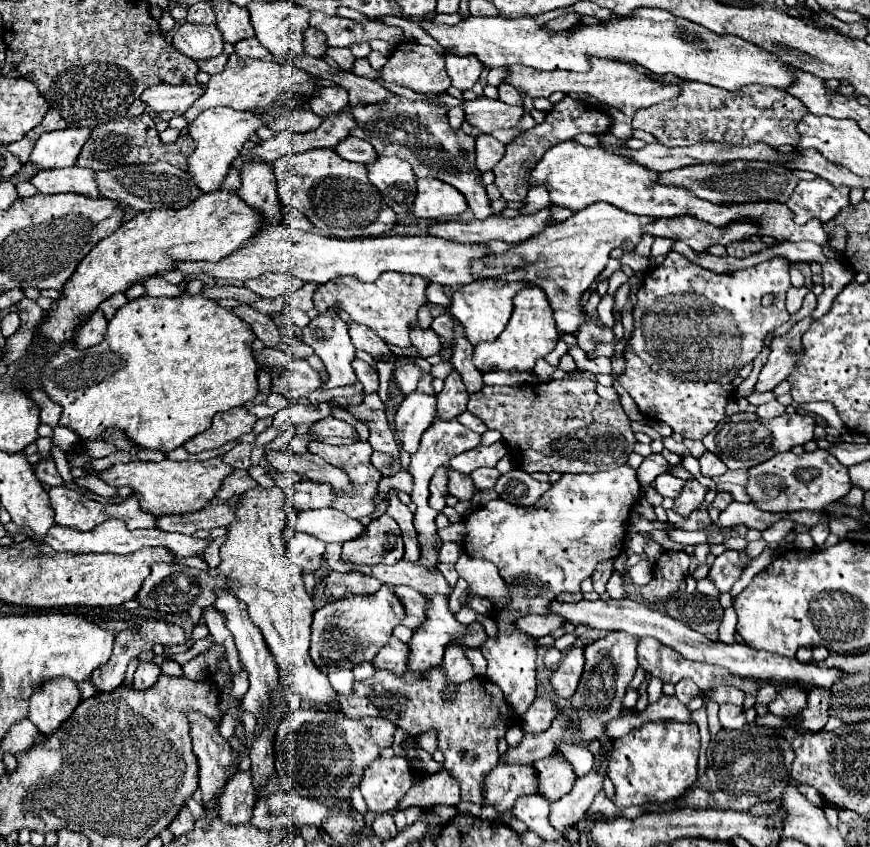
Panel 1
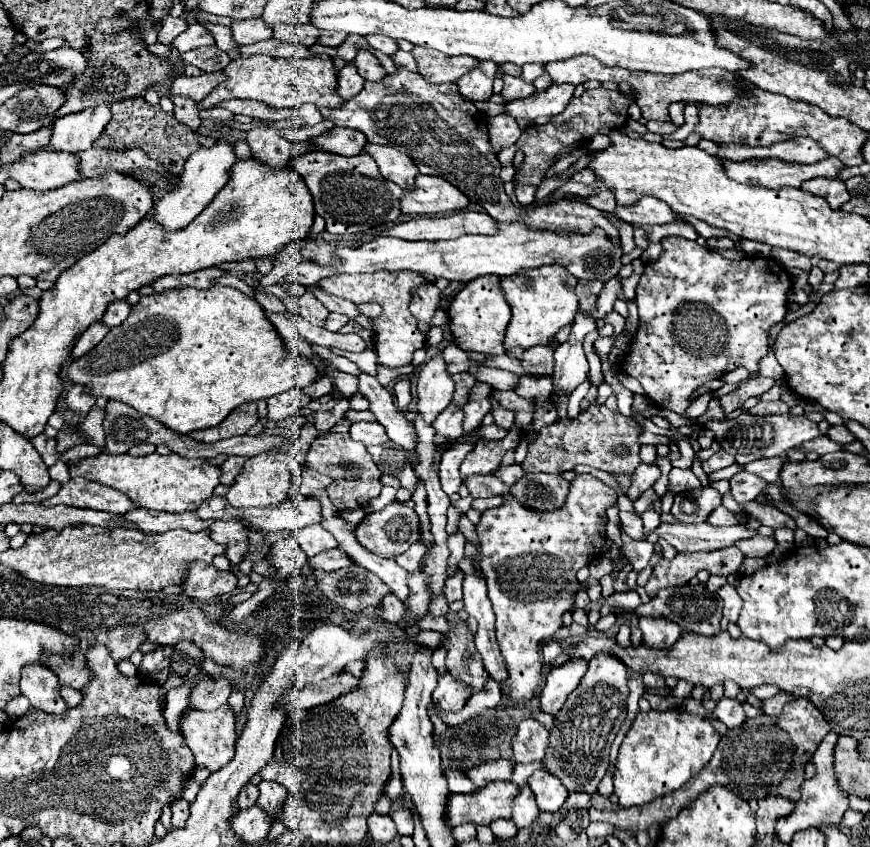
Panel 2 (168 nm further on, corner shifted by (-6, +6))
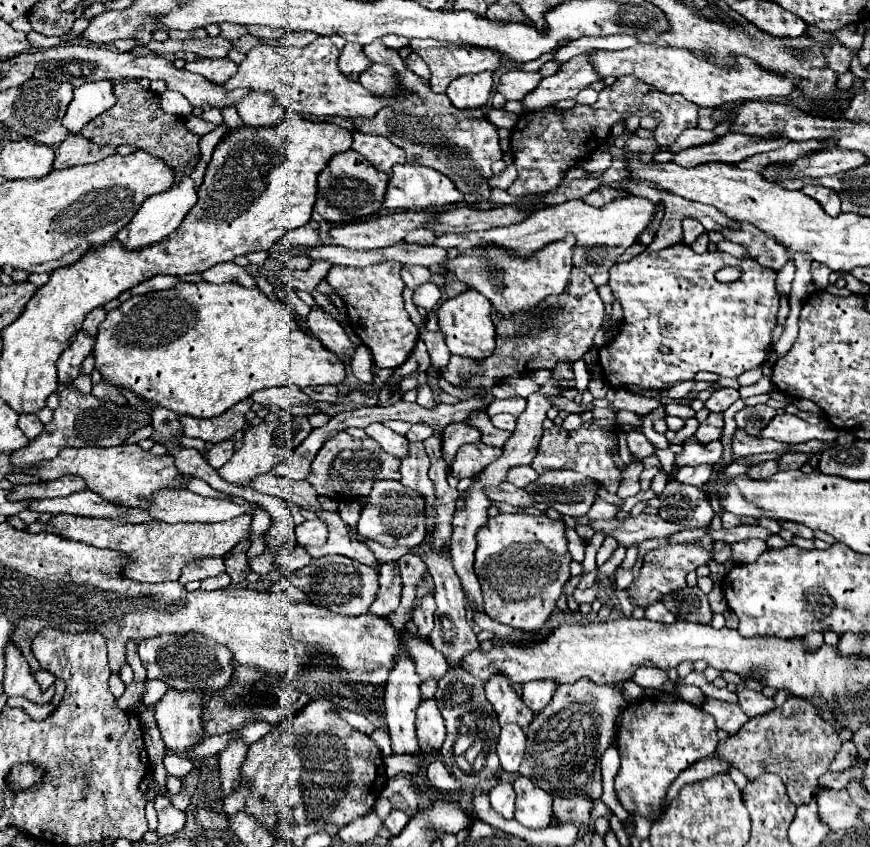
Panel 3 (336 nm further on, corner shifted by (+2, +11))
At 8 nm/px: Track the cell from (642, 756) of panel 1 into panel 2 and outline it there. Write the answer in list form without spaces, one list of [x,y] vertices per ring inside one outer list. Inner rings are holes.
[[[683,709],[669,711],[639,711],[629,733],[625,735],[615,771],[613,785],[621,807],[643,805],[657,797],[669,795],[681,789],[693,779],[711,759],[719,741],[719,733],[703,717],[689,715]]]

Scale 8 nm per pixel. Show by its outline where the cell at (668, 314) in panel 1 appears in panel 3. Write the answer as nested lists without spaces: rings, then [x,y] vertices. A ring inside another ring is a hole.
[[[675,244],[657,252],[643,252],[625,264],[613,264],[609,270],[609,286],[615,300],[623,308],[623,322],[613,342],[599,348],[599,364],[607,382],[613,388],[643,386],[667,390],[677,382],[693,380],[701,370],[719,376],[739,376],[765,360],[765,346],[771,342],[771,332],[777,326],[779,294],[775,290],[775,272],[761,268],[755,260],[733,258],[725,252],[697,254],[689,244]],[[725,266],[739,266],[743,276],[737,282],[721,284],[715,280],[715,272]],[[669,346],[669,354],[661,354],[659,348]]]

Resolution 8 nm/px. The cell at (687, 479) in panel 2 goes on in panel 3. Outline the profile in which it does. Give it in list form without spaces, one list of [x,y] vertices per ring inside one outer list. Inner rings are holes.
[[[701,464],[695,468],[681,468],[681,472],[675,472],[675,480],[681,484],[691,484],[697,488],[703,488],[703,484],[709,482],[713,472],[711,464]]]

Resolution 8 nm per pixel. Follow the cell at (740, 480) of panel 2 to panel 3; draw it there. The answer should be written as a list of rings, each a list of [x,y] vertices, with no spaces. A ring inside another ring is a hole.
[[[773,458],[773,460],[763,460],[763,462],[755,464],[747,474],[759,480],[759,478],[769,478],[769,476],[773,476],[777,470],[779,470],[779,460]]]

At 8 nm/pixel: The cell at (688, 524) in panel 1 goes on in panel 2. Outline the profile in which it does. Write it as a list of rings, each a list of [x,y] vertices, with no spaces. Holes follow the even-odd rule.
[[[717,507],[717,509],[711,513],[711,517],[707,517],[707,521],[709,521],[711,525],[725,527],[725,525],[735,525],[739,519],[737,519],[737,515],[735,515],[735,513],[727,511],[725,507]]]

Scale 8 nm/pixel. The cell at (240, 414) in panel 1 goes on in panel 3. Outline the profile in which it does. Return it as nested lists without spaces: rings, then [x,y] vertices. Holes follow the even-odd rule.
[[[241,400],[227,412],[215,418],[193,418],[193,416],[179,416],[185,436],[189,438],[201,438],[203,442],[221,442],[229,440],[237,430],[243,428],[245,424],[245,414],[251,410],[253,400]]]

